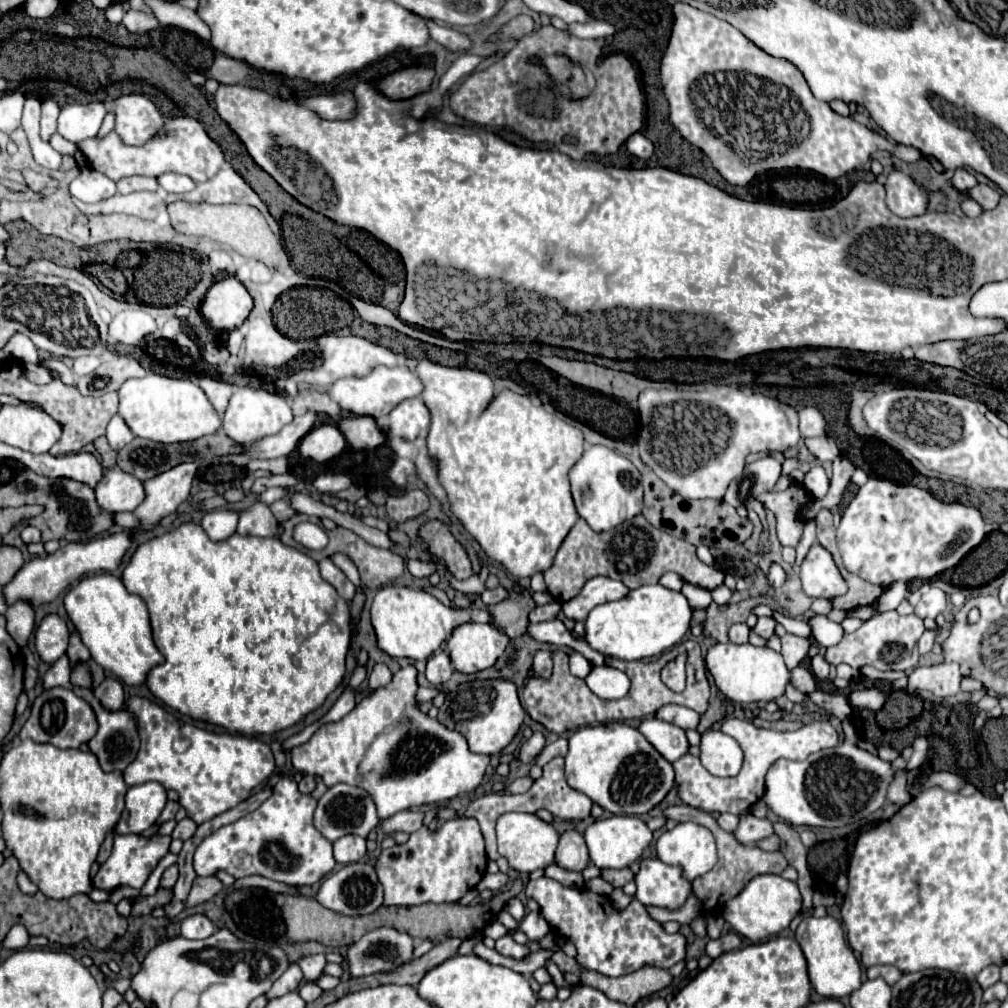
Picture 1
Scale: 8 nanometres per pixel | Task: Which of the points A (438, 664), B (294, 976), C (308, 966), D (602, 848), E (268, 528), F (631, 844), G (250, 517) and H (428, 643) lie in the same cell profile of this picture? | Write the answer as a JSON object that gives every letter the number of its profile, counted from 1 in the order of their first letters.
{"A":1,"B":2,"C":3,"D":4,"E":5,"F":4,"G":5,"H":6}

